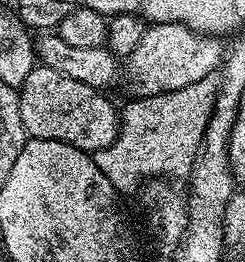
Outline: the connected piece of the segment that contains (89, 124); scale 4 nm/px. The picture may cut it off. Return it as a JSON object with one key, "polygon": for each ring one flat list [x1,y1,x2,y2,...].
{"polygon":[[37,65,19,88,19,94,25,134,30,139,63,141,90,153,115,141,119,126,118,108,113,108,112,101,105,96,108,94,96,87,83,85,83,81,75,81,72,77,63,77,63,73,55,73,50,67]]}

